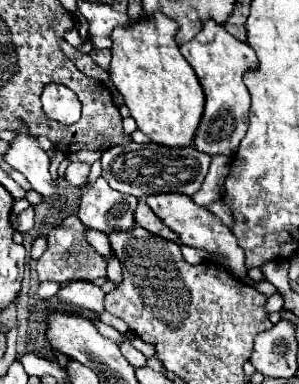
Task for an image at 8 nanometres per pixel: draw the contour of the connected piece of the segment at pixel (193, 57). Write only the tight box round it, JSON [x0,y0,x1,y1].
[181,19,257,155]

